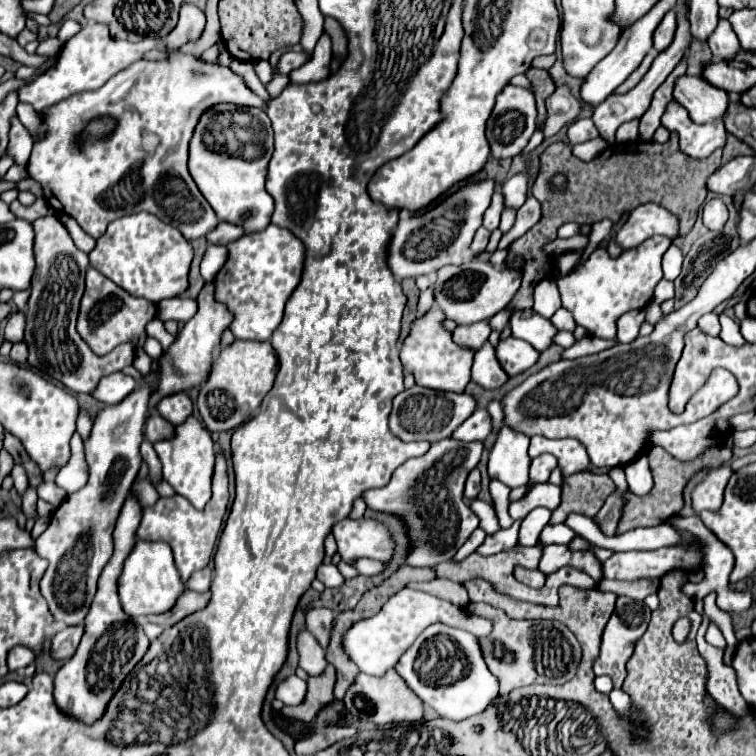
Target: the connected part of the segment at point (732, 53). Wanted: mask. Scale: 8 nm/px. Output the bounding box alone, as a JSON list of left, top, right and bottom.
[709,20,741,62]

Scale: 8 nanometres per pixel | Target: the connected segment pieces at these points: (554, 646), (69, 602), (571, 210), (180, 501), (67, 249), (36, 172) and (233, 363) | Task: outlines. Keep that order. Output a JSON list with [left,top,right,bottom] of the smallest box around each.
[[467,604,581,694],[35,388,149,626],[503,132,723,312],[137,452,229,582],[25,216,133,394],[29,52,265,240],[197,340,277,432]]

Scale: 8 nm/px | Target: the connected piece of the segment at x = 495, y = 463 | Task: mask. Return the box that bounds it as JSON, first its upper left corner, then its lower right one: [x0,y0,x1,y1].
[489,426,529,488]

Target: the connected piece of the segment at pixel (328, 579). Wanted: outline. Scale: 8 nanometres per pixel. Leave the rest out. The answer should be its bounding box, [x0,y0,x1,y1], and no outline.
[317,564,345,588]

